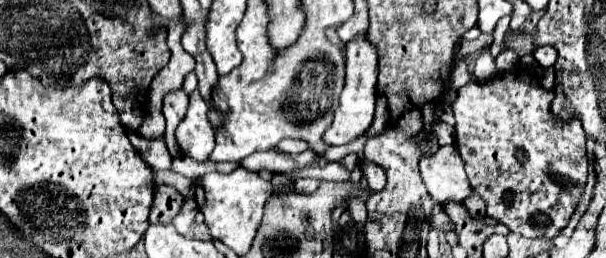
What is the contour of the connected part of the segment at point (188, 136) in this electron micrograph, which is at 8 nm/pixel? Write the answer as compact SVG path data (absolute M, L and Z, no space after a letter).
M195 90L189 96L187 116L175 130L175 140L181 152L199 162L207 161L216 144L215 128L209 122L207 112L207 104L203 102L203 98L199 98L199 92Z

